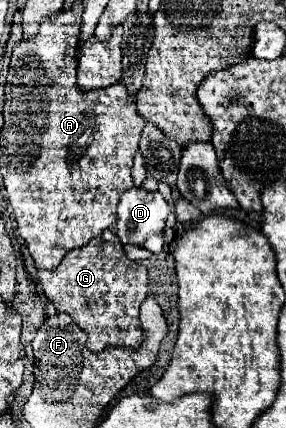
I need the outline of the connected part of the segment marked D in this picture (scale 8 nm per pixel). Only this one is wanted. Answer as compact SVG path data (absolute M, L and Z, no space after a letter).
M141 187L127 189L117 207L117 237L123 245L143 247L147 237L163 233L171 207L161 193L149 193Z

